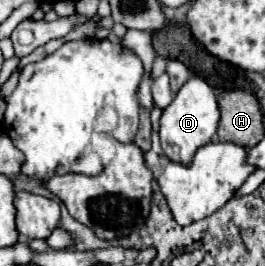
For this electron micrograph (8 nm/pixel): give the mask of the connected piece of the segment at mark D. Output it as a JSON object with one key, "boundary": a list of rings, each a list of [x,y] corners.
{"boundary":[[[192,76],[176,92],[174,100],[162,112],[162,118],[160,118],[160,144],[162,144],[164,154],[172,162],[188,164],[188,160],[192,160],[196,148],[210,142],[210,138],[214,136],[214,132],[218,128],[218,120],[220,120],[220,110],[218,110],[218,102],[216,102],[216,96],[214,96],[210,84],[200,76]]]}

